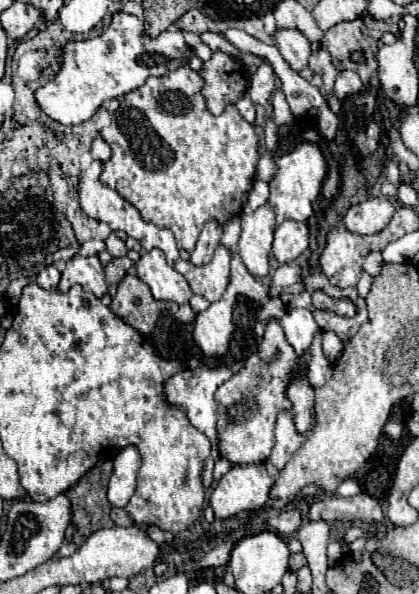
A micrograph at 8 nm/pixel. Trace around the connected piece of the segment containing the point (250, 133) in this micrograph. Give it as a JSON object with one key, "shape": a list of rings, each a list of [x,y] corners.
{"shape":[[[178,67],[162,77],[150,77],[142,87],[122,97],[112,123],[100,131],[112,147],[112,157],[106,161],[100,175],[102,183],[110,185],[130,201],[144,221],[172,229],[178,247],[190,253],[194,251],[196,239],[208,219],[226,223],[232,215],[242,211],[258,163],[256,129],[240,117],[234,105],[226,107],[220,117],[210,115],[204,97],[200,95],[200,87],[202,77],[190,67]]]}

